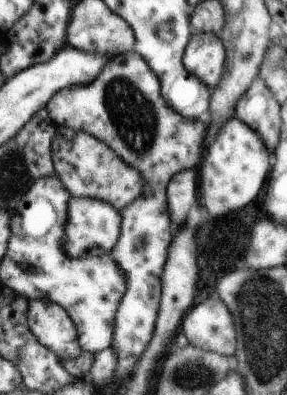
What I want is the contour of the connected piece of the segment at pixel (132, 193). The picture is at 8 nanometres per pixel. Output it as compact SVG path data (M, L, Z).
M59 125L51 142L54 174L71 196L98 199L121 211L132 201L148 193L144 193L144 180L140 173L134 167L128 166L115 152L106 152L106 144L100 142L84 131Z

